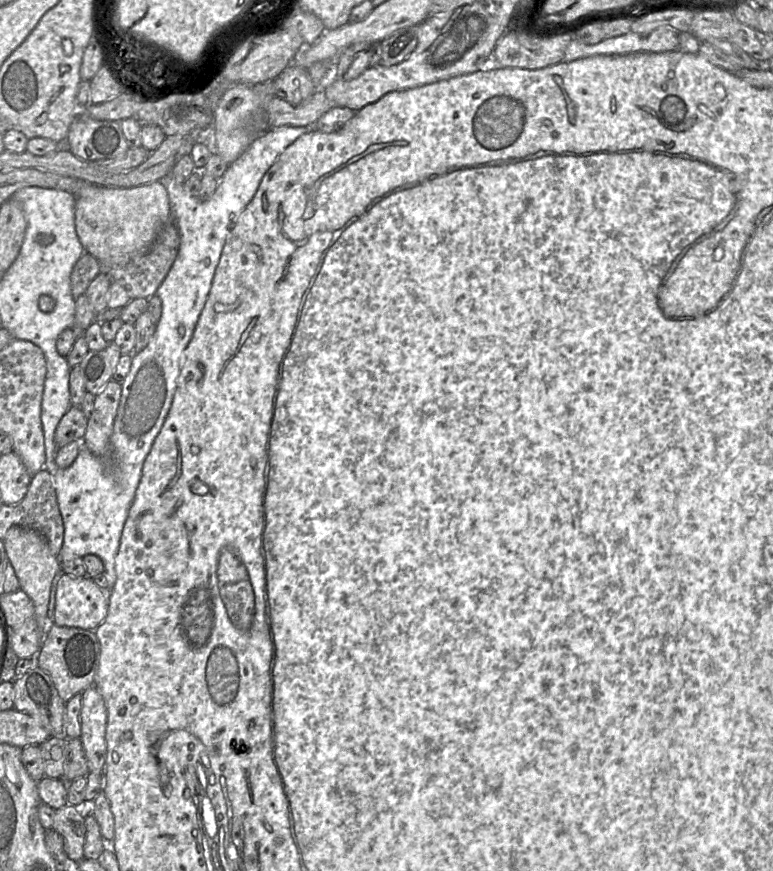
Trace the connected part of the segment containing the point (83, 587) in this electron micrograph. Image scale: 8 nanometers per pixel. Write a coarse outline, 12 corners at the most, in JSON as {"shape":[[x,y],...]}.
{"shape":[[92,578],[57,583],[52,623],[95,630],[108,593]]}

